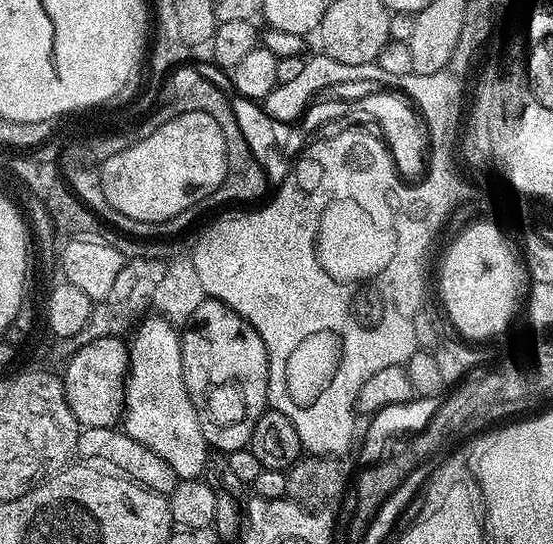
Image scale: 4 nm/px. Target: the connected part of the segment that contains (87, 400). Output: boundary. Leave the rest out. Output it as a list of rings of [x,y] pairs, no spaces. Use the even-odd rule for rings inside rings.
[[[111,337],[111,338],[101,338],[94,339],[92,343],[85,345],[81,348],[75,355],[73,355],[70,359],[65,362],[65,368],[67,371],[62,371],[61,381],[63,384],[63,391],[65,392],[65,396],[67,397],[67,403],[69,404],[69,408],[73,412],[73,416],[79,421],[80,427],[88,427],[88,426],[109,426],[114,427],[116,423],[120,421],[124,417],[125,414],[125,383],[127,380],[127,376],[129,373],[129,346],[126,341],[122,337]]]

